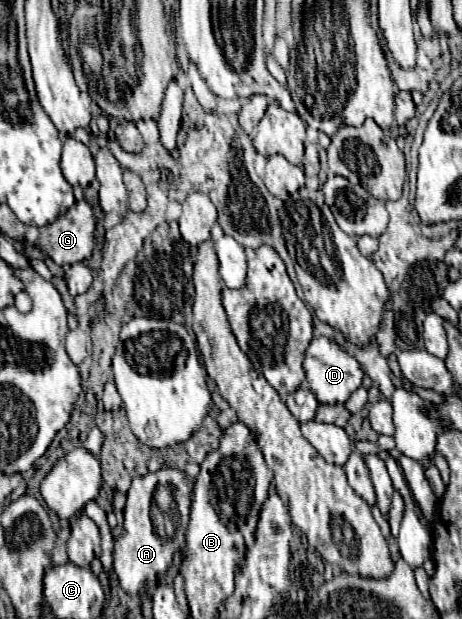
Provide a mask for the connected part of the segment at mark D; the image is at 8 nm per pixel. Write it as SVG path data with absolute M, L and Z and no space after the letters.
M324 336L310 342L304 358L304 374L308 388L316 394L316 400L320 404L344 404L350 398L350 394L356 388L360 388L364 378L360 364L352 356L342 352L342 348L334 340L328 340Z

